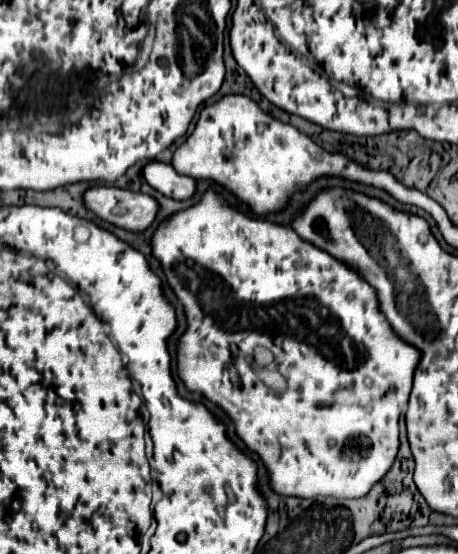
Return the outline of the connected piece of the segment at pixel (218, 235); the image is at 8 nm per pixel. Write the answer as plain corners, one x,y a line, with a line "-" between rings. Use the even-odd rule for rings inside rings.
208,189
194,207
178,211
178,213
170,215
168,219
164,219
158,225
158,229
154,231
154,235
150,239
150,247
152,247
152,255
160,261
160,267
166,275
168,287
174,291
176,299
184,305
184,313
186,313
188,325
186,325
186,331
180,335
178,345
176,345
178,377
190,393
202,393
202,397
206,397
208,401
218,405
230,417
230,421
234,421
234,427
238,429
236,431
238,437
246,443
248,449
258,453
258,457
262,459
264,469
266,469
268,479
270,479
270,487
282,497
284,497
284,493
296,493
296,497
300,497
300,499
316,499
320,495
322,497
336,497
336,499
366,497
372,491
372,487
384,479
384,475
392,469
392,465
396,461
398,447
400,447
398,419
408,405
408,397
412,391
412,377
414,377
416,365
420,361
420,351
412,343
404,341
390,327
384,313
380,313
380,303
378,303
376,291
364,281
364,277
360,277
360,273
356,273
356,269
352,269
350,265
336,261
330,253
324,253
324,249
298,237
292,227
254,219
254,217
248,217
246,213
230,207
230,203
214,189
-
256,345
268,347
274,353
272,369
276,367
288,381
288,389
282,393
274,393
274,403
268,403
268,405
264,405
264,395
262,395
264,383
256,377
258,367
254,365
254,359
252,359
252,351
-
232,347
236,347
236,351
238,351
236,367
238,367
238,373
242,379
242,389
236,389
232,385
230,375
226,371
226,365
232,359

